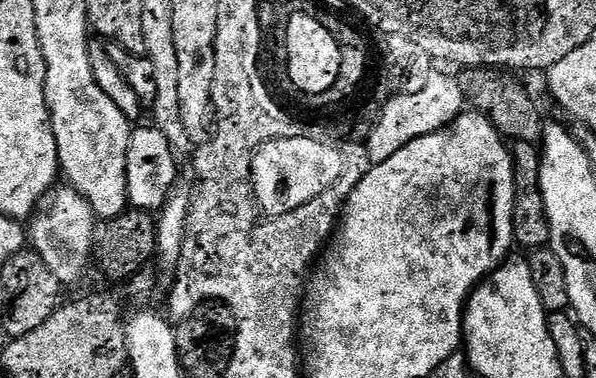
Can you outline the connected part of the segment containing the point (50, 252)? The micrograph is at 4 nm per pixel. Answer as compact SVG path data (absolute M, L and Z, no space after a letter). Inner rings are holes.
M69 184L56 187L41 204L45 211L32 217L29 242L62 285L79 281L91 267L97 218L90 204ZM32 242L32 244L31 244Z

